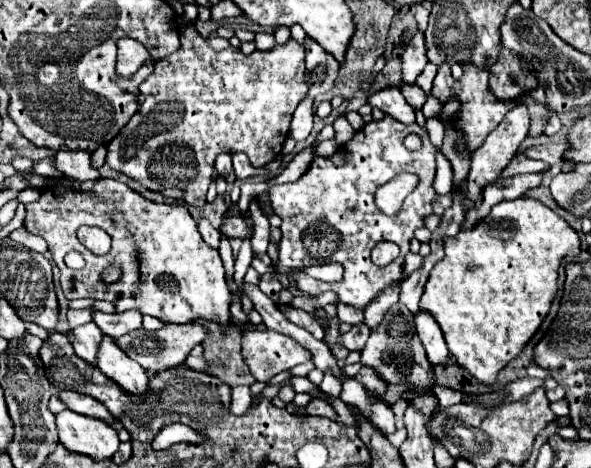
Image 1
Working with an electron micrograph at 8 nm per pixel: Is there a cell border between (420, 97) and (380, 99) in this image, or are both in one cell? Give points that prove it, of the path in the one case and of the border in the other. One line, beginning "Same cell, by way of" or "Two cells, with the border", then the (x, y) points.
Two cells, with the border (398, 86), (406, 102), (415, 111)

